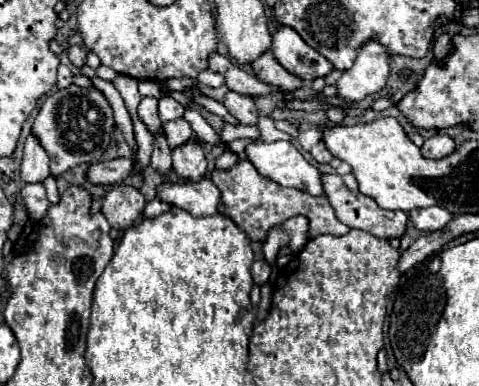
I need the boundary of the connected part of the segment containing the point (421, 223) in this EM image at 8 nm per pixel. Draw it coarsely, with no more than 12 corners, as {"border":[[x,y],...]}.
{"border":[[444,207],[412,209],[410,221],[426,233],[452,219]]}

